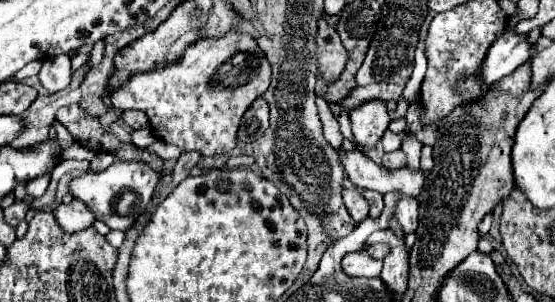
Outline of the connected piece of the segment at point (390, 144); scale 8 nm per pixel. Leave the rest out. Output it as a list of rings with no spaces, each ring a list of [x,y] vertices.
[[[387,130],[387,132],[383,134],[383,138],[381,138],[383,148],[385,148],[385,150],[399,150],[399,148],[401,148],[401,144],[403,144],[403,140],[405,140],[407,136],[411,136],[411,132],[409,132],[409,130],[403,130],[403,132],[399,132],[399,134],[395,134],[395,132]]]

